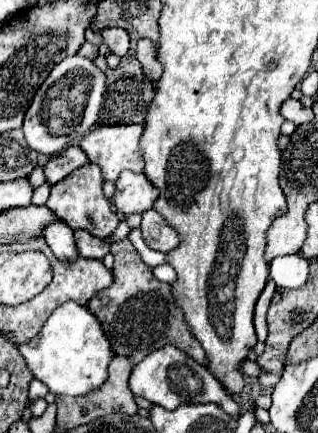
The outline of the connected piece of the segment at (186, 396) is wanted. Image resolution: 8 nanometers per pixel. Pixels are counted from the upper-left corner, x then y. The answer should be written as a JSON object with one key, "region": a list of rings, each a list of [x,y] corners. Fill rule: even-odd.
{"region":[[[163,346],[151,354],[145,356],[143,362],[139,362],[129,378],[129,388],[135,396],[147,398],[153,404],[159,404],[163,408],[175,410],[181,404],[219,404],[229,416],[239,416],[237,402],[225,392],[223,384],[211,374],[211,370],[199,362],[195,362],[191,356],[181,352],[175,346]]]}

